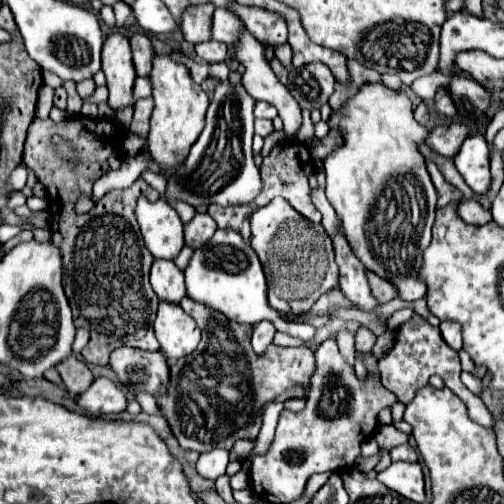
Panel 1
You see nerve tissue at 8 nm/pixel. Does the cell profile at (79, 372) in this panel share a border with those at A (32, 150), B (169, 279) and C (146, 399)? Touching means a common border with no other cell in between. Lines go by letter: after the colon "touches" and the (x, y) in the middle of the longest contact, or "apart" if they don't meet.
A: touches (85, 360)
B: apart
C: apart

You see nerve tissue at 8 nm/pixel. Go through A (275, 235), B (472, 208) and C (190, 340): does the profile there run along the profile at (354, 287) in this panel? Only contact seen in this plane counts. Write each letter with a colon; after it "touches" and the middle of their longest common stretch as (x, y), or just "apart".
A: touches (334, 259)
B: apart
C: apart

